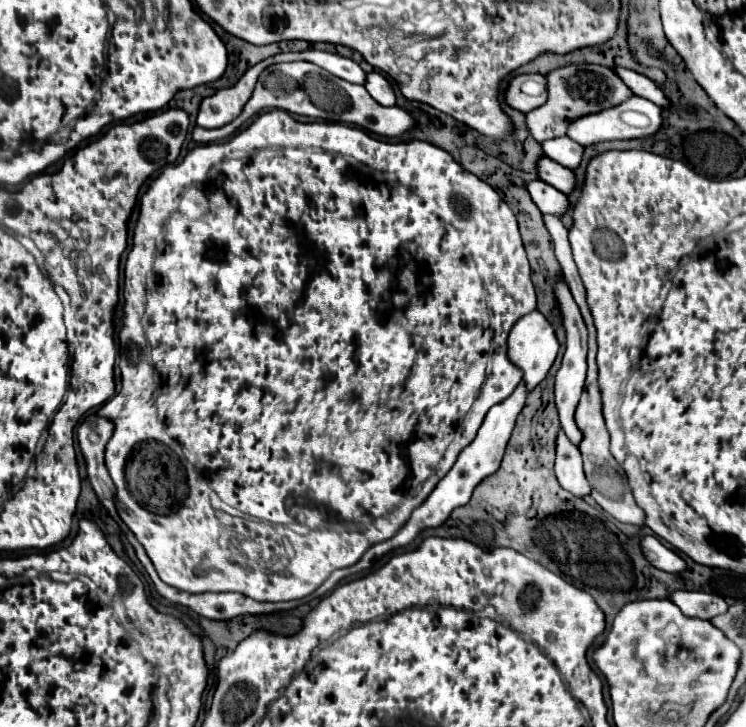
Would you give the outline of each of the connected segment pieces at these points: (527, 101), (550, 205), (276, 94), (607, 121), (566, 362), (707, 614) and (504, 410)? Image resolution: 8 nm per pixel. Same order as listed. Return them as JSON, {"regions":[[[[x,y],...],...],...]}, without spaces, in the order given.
{"regions":[[[[542,74],[514,76],[506,88],[504,100],[518,112],[530,112],[546,102],[546,78]]],[[[532,180],[526,184],[526,190],[532,198],[532,202],[540,208],[540,212],[544,214],[554,214],[554,216],[560,216],[562,212],[566,212],[568,208],[568,198],[558,192],[556,188],[548,186],[546,182],[542,180]]],[[[282,62],[282,64],[268,66],[258,76],[254,92],[238,118],[234,118],[230,124],[226,124],[222,128],[214,128],[214,130],[196,126],[192,130],[192,140],[198,144],[224,140],[224,138],[232,136],[250,116],[258,114],[260,108],[278,108],[278,110],[286,110],[286,112],[294,112],[294,114],[302,114],[302,116],[310,116],[310,118],[326,120],[326,122],[354,124],[362,130],[368,130],[368,132],[374,132],[380,136],[400,136],[416,126],[412,116],[406,114],[406,110],[402,110],[398,106],[390,106],[390,108],[380,106],[372,96],[368,96],[368,92],[362,86],[340,80],[340,78],[328,74],[324,68],[318,68],[312,62]]],[[[630,96],[628,100],[624,100],[622,104],[614,106],[614,108],[604,108],[596,114],[588,114],[588,116],[580,116],[576,120],[572,120],[568,124],[566,136],[572,138],[574,142],[582,144],[582,146],[590,146],[596,142],[604,142],[604,140],[630,140],[630,138],[644,138],[654,134],[658,128],[662,126],[662,108],[652,104],[646,98],[638,98],[638,96]]],[[[562,276],[556,278],[556,284],[554,284],[554,298],[558,302],[558,308],[560,308],[560,316],[562,316],[562,326],[564,326],[564,332],[566,332],[566,350],[564,350],[564,358],[562,358],[562,366],[560,370],[556,372],[556,382],[554,382],[554,402],[556,402],[556,410],[558,410],[558,416],[560,416],[560,424],[562,424],[562,430],[566,432],[566,436],[578,444],[580,440],[580,432],[578,432],[578,426],[574,424],[574,408],[578,406],[578,396],[582,394],[582,384],[586,380],[586,340],[588,340],[588,332],[586,332],[586,326],[584,326],[584,320],[580,316],[580,310],[568,290],[568,284],[564,282]]],[[[674,590],[668,596],[670,602],[674,602],[684,616],[690,618],[702,618],[702,620],[712,620],[714,616],[722,614],[728,610],[728,604],[722,600],[718,594],[708,594],[708,592],[690,592],[690,590]]],[[[520,384],[502,404],[496,404],[494,408],[490,408],[490,412],[486,414],[484,424],[480,426],[476,438],[460,452],[460,456],[458,456],[458,460],[454,462],[454,466],[450,468],[450,472],[438,482],[438,486],[430,492],[430,496],[428,496],[420,506],[414,508],[414,512],[410,514],[410,518],[408,518],[408,522],[404,524],[404,528],[401,528],[394,537],[380,542],[380,544],[374,544],[374,546],[370,548],[370,552],[366,552],[354,566],[350,566],[350,568],[346,568],[346,570],[336,570],[336,572],[332,572],[330,578],[328,578],[316,592],[312,592],[310,596],[302,598],[300,604],[310,602],[310,600],[314,600],[314,598],[322,598],[322,596],[328,594],[330,590],[334,590],[334,586],[336,586],[340,580],[344,580],[344,578],[348,578],[348,576],[352,576],[352,574],[360,574],[369,571],[374,560],[380,559],[385,554],[397,548],[408,546],[423,530],[436,528],[436,526],[444,524],[446,518],[450,516],[450,512],[452,512],[454,508],[464,506],[464,504],[470,500],[474,488],[476,488],[484,478],[492,476],[492,474],[498,470],[500,460],[502,460],[502,456],[504,456],[504,448],[506,448],[506,444],[508,444],[508,438],[510,438],[510,432],[512,432],[512,428],[514,428],[516,416],[518,416],[520,410],[524,408],[526,396],[528,396],[528,392],[526,392],[526,388],[522,388],[522,384]]]]}

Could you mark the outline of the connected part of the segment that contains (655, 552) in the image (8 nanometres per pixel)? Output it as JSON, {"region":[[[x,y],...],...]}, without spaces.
{"region":[[[642,536],[640,538],[640,550],[644,554],[644,558],[658,570],[664,572],[682,572],[682,568],[686,566],[686,562],[670,548],[666,548],[658,538],[654,536]]]}

